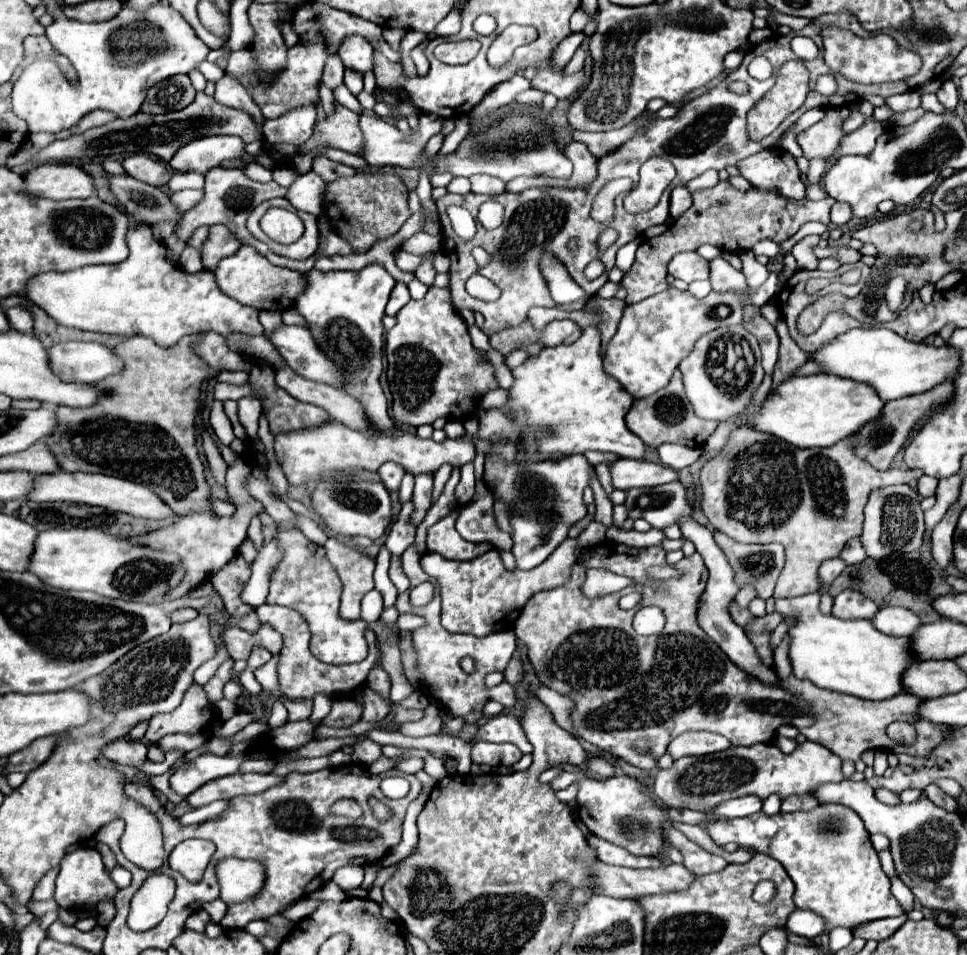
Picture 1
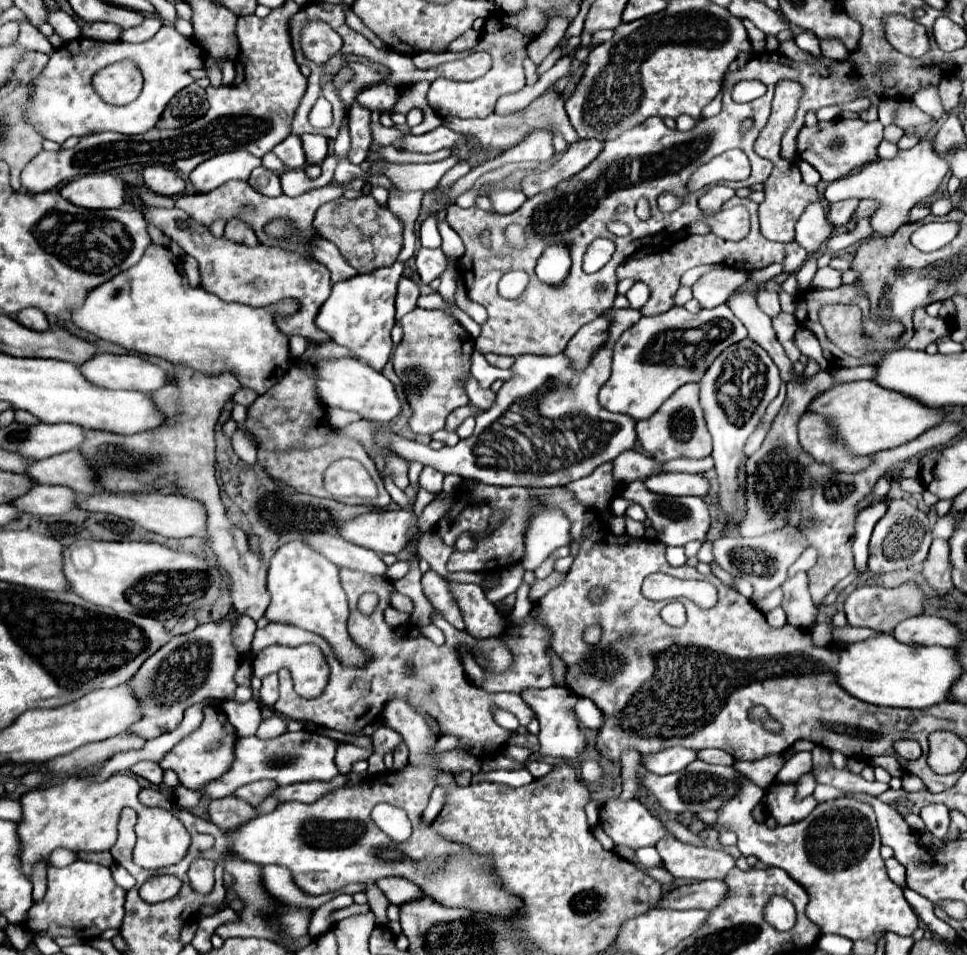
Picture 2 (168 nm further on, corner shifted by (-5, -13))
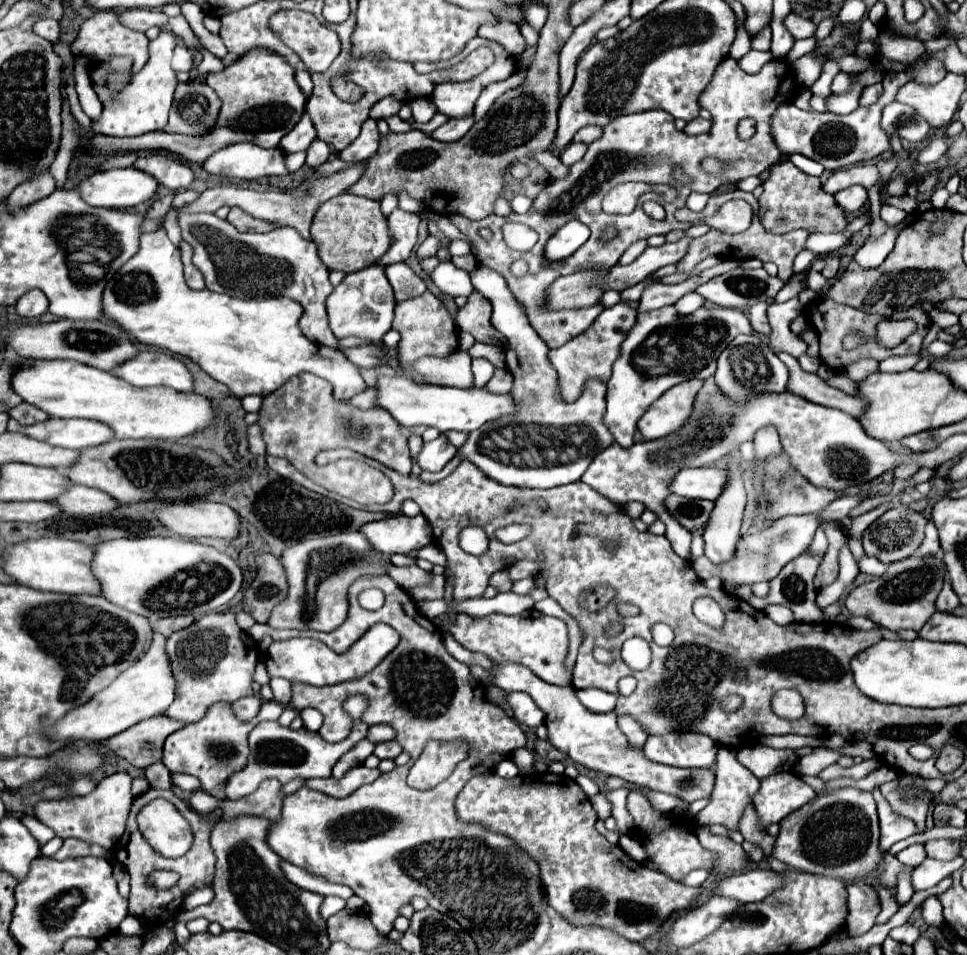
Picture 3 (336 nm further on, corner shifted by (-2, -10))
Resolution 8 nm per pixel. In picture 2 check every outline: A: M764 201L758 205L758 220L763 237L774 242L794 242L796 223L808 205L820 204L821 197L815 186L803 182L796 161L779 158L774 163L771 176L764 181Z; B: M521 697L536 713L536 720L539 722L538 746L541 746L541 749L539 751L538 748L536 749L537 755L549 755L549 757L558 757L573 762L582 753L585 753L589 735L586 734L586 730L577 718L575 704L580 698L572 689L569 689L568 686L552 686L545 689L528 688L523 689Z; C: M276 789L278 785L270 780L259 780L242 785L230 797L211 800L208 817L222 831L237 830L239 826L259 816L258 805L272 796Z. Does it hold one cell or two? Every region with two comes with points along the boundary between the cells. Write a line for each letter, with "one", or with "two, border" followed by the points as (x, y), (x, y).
A: one
B: one
C: two, border (232, 796), (234, 795), (246, 800), (256, 808)

